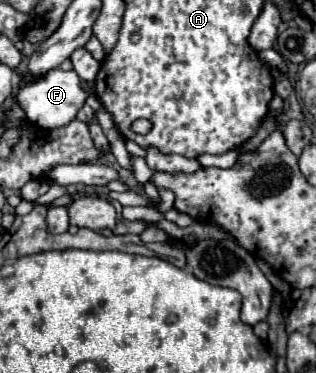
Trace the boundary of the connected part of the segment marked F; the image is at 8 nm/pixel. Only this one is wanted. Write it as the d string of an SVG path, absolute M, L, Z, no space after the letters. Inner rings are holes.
M54 69L50 73L46 73L42 79L34 79L26 85L22 85L22 89L18 91L18 103L22 105L22 109L26 111L28 121L34 127L40 129L58 129L68 125L70 121L76 119L78 111L82 109L84 101L94 95L94 81L90 81L90 91L82 89L80 85L80 77L76 75L76 71L62 71L62 69Z

